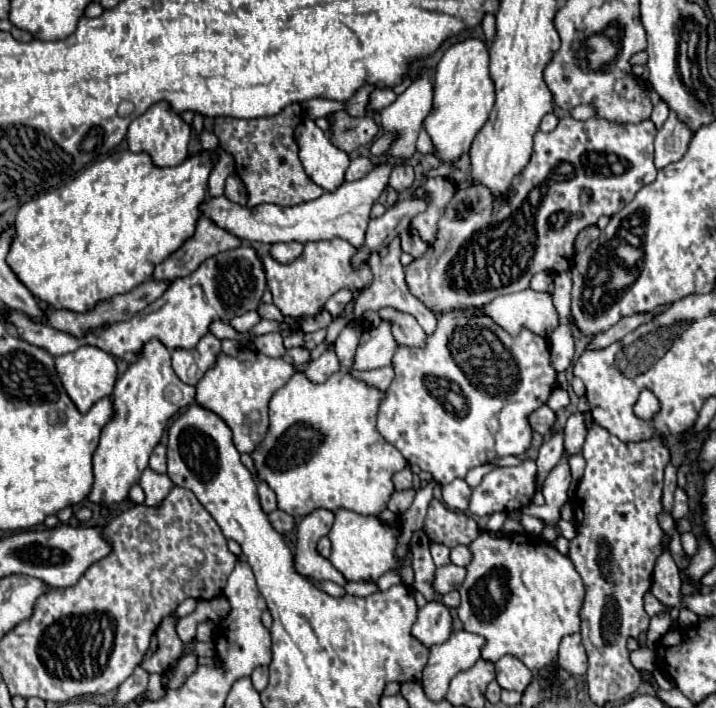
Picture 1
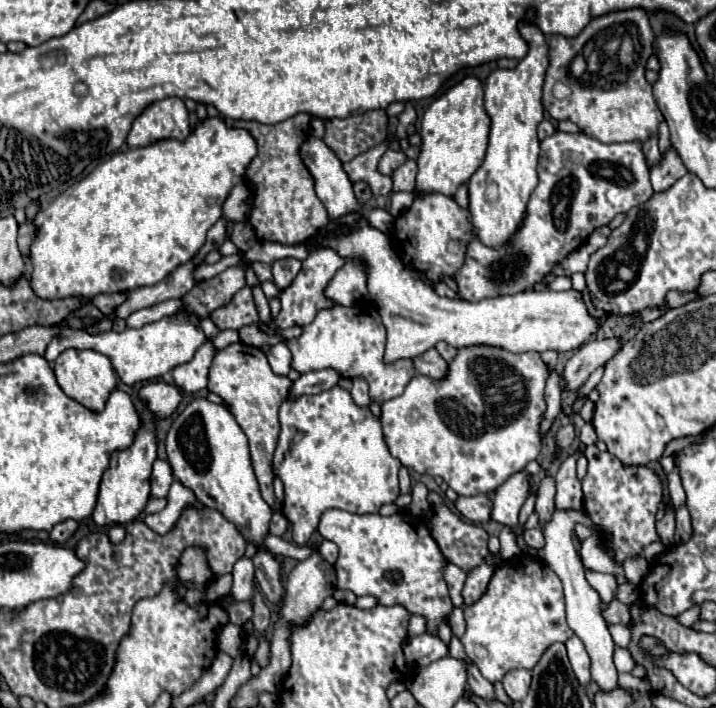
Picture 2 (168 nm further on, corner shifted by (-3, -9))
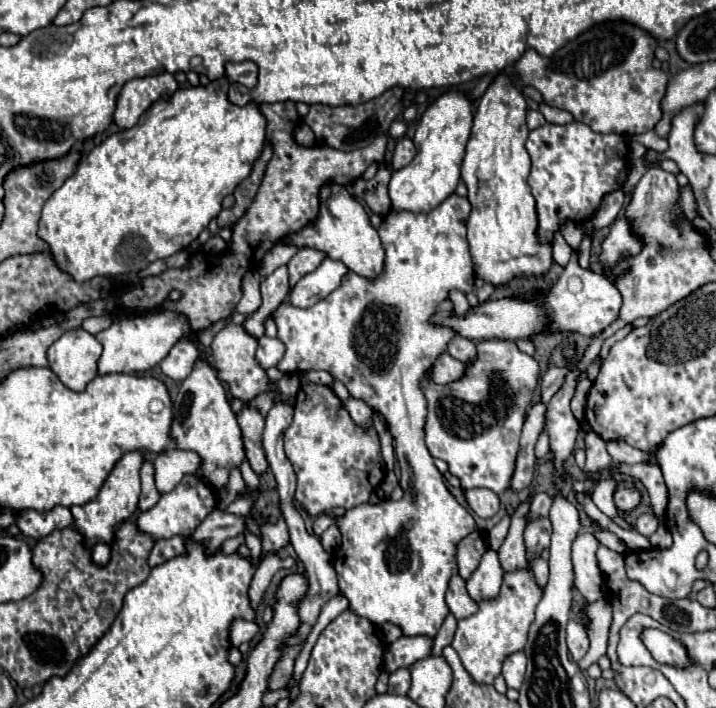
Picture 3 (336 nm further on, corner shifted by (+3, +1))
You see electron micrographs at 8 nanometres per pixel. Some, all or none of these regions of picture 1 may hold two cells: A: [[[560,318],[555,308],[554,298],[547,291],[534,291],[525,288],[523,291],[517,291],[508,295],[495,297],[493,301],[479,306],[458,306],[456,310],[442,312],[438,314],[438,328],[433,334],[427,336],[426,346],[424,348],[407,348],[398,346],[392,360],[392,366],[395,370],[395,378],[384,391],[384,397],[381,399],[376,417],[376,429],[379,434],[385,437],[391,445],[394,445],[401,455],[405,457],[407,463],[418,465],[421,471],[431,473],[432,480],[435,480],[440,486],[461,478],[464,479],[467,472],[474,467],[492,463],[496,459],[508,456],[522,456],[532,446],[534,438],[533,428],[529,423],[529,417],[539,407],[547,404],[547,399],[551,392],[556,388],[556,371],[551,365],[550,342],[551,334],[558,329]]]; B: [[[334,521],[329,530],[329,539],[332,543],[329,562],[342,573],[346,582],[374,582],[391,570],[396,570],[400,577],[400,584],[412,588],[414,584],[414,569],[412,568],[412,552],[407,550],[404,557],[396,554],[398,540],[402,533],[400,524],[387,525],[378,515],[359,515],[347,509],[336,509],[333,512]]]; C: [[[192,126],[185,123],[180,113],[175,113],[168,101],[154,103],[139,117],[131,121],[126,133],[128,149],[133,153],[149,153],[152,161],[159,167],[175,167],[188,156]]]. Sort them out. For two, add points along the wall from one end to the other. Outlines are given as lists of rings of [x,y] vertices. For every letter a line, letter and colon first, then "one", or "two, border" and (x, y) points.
A: two, border (456, 310), (467, 310), (488, 316), (512, 336), (526, 328), (547, 340)
B: one
C: one

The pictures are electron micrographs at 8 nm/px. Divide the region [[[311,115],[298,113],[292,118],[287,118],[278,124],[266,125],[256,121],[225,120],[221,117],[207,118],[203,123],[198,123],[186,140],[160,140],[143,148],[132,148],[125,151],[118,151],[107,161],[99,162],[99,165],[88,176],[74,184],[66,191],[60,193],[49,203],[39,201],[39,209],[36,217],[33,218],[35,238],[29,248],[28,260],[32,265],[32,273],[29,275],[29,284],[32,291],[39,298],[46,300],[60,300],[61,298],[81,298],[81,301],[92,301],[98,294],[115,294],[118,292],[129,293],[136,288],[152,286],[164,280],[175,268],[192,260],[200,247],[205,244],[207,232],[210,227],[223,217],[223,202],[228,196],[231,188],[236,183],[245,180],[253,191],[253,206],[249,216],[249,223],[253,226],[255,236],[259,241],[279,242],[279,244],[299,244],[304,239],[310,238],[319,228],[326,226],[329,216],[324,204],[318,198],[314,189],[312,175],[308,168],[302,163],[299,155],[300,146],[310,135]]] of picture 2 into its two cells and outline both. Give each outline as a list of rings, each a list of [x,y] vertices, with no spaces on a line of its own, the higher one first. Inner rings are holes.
[[[298,113],[292,118],[287,118],[278,124],[266,125],[256,121],[230,121],[232,128],[244,129],[250,132],[256,141],[257,154],[245,170],[244,180],[253,191],[253,206],[249,216],[249,223],[253,226],[255,236],[259,241],[279,242],[279,244],[299,244],[304,239],[310,238],[319,228],[326,226],[329,216],[324,204],[318,198],[314,189],[312,175],[302,163],[299,155],[300,146],[310,135],[311,115]]]
[[[221,117],[216,118],[207,118],[203,123],[198,123],[195,127],[195,129],[191,132],[190,136],[186,138],[186,140],[179,141],[179,140],[160,140],[158,142],[155,142],[154,144],[150,144],[149,146],[143,147],[143,148],[132,148],[125,151],[118,151],[117,153],[114,153],[114,155],[111,156],[110,159],[107,159],[107,161],[99,162],[99,165],[92,171],[88,176],[85,176],[85,178],[82,178],[79,181],[74,180],[74,184],[68,187],[66,191],[60,193],[57,197],[52,199],[49,203],[45,203],[43,201],[39,201],[39,209],[36,213],[36,217],[33,218],[33,226],[35,228],[35,238],[32,241],[32,245],[29,248],[28,253],[28,260],[30,261],[30,264],[32,265],[32,273],[29,275],[29,284],[30,287],[32,287],[32,291],[35,292],[35,294],[38,295],[39,298],[43,298],[46,300],[60,300],[61,298],[81,298],[81,301],[92,301],[93,298],[98,296],[98,294],[115,294],[118,292],[125,292],[129,293],[132,292],[132,290],[136,290],[136,288],[143,288],[144,286],[152,286],[153,284],[158,284],[158,282],[161,282],[161,280],[164,280],[166,276],[171,274],[171,272],[174,271],[175,268],[178,266],[181,266],[182,264],[185,264],[185,262],[189,262],[189,260],[192,260],[194,256],[196,256],[196,253],[200,251],[200,247],[205,244],[206,238],[207,238],[207,232],[210,230],[210,227],[217,222],[217,220],[220,219],[220,217],[223,217],[223,202],[225,201],[225,198],[228,196],[231,188],[235,186],[236,183],[239,183],[240,181],[244,180],[245,177],[245,170],[247,166],[250,165],[250,162],[255,158],[257,154],[257,145],[254,138],[252,138],[252,135],[250,132],[247,132],[244,129],[236,129],[232,128],[228,122],[228,120],[225,120]]]

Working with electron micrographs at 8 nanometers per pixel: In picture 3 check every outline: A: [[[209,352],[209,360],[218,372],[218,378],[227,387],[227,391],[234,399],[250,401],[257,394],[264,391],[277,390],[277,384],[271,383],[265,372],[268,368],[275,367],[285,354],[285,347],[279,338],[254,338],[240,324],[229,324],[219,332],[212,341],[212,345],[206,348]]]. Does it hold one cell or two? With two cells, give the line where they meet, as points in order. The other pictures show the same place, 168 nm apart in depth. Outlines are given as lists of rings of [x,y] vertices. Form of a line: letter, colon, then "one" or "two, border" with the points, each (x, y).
A: two, border (257, 339), (254, 353), (255, 361), (265, 370)

